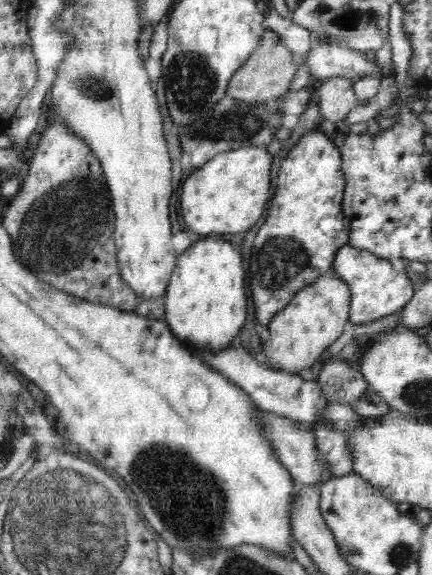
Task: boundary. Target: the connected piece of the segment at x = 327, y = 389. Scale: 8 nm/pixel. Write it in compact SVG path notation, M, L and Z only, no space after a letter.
M340 356L324 362L318 383L324 397L337 404L351 405L371 389L360 369Z

